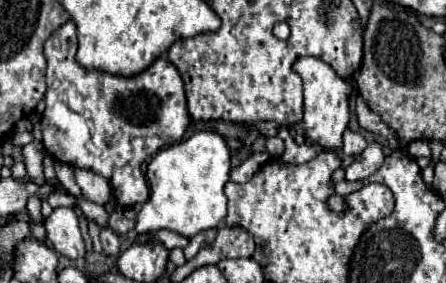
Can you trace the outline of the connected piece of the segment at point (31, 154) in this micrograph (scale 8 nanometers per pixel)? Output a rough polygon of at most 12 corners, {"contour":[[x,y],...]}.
{"contour":[[30,142],[22,148],[28,176],[44,186],[42,160],[46,150],[42,142]]}

